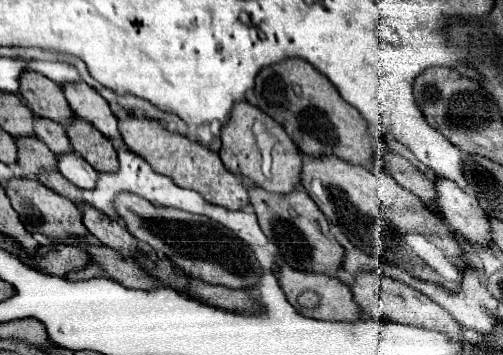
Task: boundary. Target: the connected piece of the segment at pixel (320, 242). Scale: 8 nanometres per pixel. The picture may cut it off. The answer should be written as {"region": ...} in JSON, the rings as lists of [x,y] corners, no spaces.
{"region":[[[256,184],[248,186],[250,204],[258,216],[258,224],[270,242],[278,246],[278,252],[284,260],[290,260],[288,266],[308,272],[324,272],[328,276],[336,276],[336,268],[342,264],[344,248],[330,234],[326,216],[312,202],[306,190],[296,188],[288,194],[268,192]]]}

